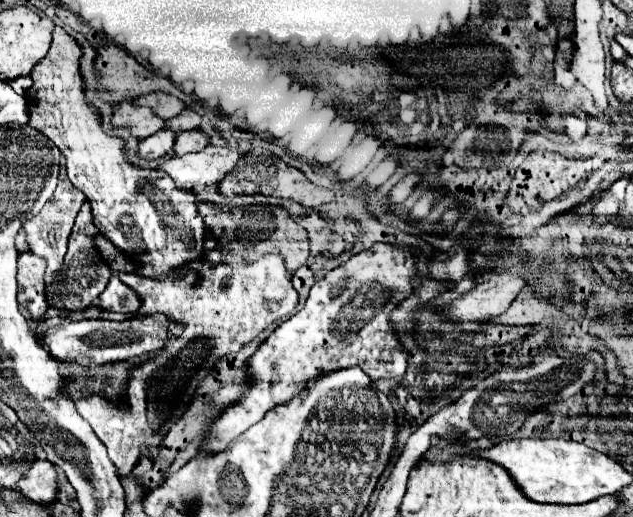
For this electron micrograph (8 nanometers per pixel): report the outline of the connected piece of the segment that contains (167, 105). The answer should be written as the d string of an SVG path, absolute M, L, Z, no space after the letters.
M153 91L153 93L141 95L141 97L137 97L137 103L151 107L163 119L171 119L185 109L185 103L179 97L165 93L165 91Z

